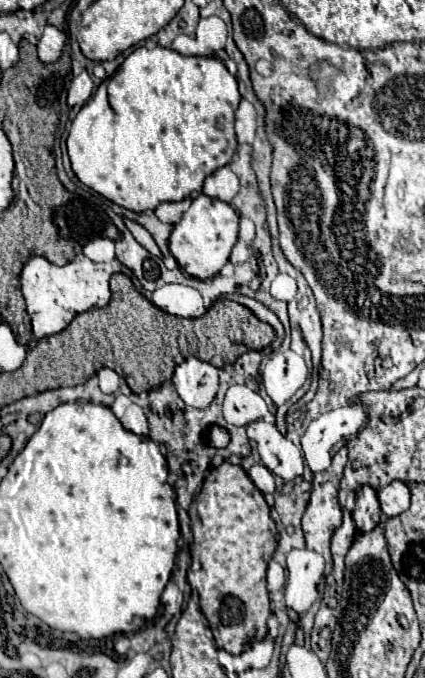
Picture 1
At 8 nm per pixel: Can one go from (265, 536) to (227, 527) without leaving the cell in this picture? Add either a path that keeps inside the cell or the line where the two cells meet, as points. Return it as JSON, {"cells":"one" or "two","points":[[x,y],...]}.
{"cells":"one","points":[[244,536]]}

